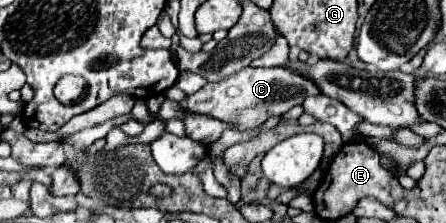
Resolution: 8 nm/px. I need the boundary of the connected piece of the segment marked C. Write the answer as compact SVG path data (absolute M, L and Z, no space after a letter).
M247 67L231 75L227 81L207 83L197 93L187 95L187 99L183 99L179 105L183 111L207 113L215 119L231 121L239 131L245 131L261 125L269 117L287 113L291 107L301 105L309 95L321 95L321 89L309 77L289 67Z

